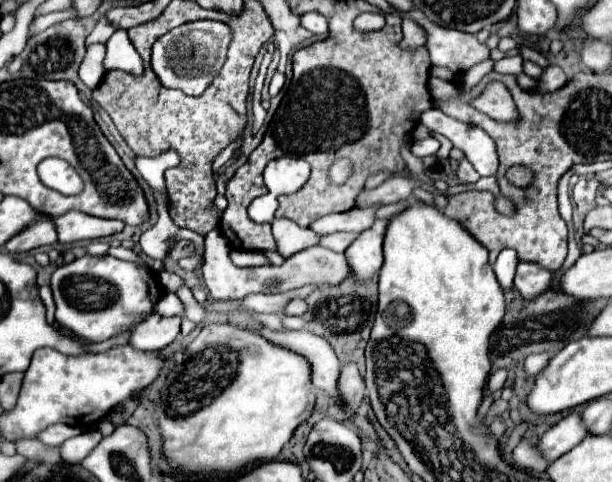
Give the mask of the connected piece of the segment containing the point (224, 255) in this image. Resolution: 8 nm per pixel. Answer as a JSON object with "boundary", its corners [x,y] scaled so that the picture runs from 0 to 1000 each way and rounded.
{"boundary":[[[345,479],[342,496],[335,500],[335,525],[332,525],[332,579],[342,600],[342,612],[348,620],[400,620],[410,608],[466,608],[489,600],[505,587],[518,587],[521,595],[531,591],[551,591],[570,571],[570,554],[560,525],[544,525],[528,512],[508,512],[472,537],[459,554],[453,550],[426,550],[426,554],[387,554],[374,537],[374,517],[368,517],[368,492],[361,479]]]}

